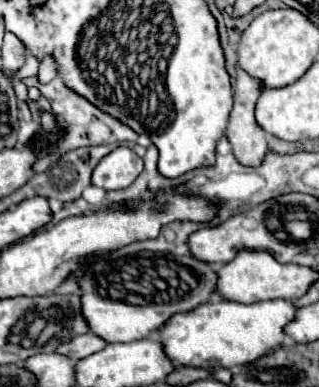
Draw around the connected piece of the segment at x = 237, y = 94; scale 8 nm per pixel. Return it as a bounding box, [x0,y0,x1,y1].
[226,69,268,165]

